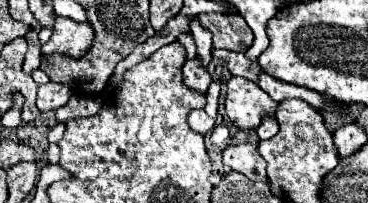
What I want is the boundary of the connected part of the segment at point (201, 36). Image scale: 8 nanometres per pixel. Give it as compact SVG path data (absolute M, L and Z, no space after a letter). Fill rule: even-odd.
M193 16L191 18L191 34L194 36L194 40L197 46L197 57L201 60L201 63L206 68L212 60L211 50L212 46L212 34L201 26L199 18Z

